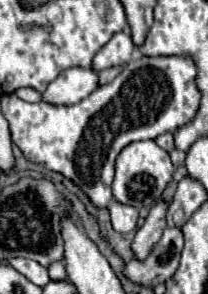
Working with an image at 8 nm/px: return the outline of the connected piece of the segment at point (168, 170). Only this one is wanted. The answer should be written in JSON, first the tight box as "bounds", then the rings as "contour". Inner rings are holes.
{"bounds":[113,141,173,209],"contour":[[[135,141],[131,145],[127,145],[121,155],[117,157],[115,161],[115,181],[113,181],[113,197],[119,201],[119,203],[125,203],[125,205],[133,205],[137,209],[141,207],[153,207],[159,199],[161,199],[161,193],[167,189],[167,185],[173,181],[173,163],[169,159],[169,153],[165,149],[161,149],[155,141]],[[145,177],[149,179],[151,183],[151,191],[147,197],[143,197],[141,193],[135,193],[133,191],[133,185],[135,181],[145,181]]]}

